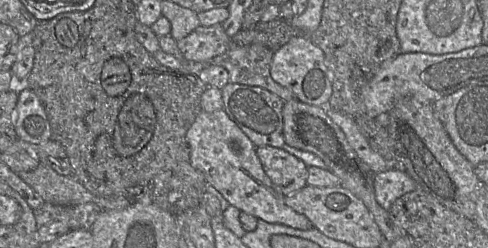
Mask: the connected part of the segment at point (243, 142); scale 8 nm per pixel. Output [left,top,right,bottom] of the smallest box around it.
[186,109,313,230]

